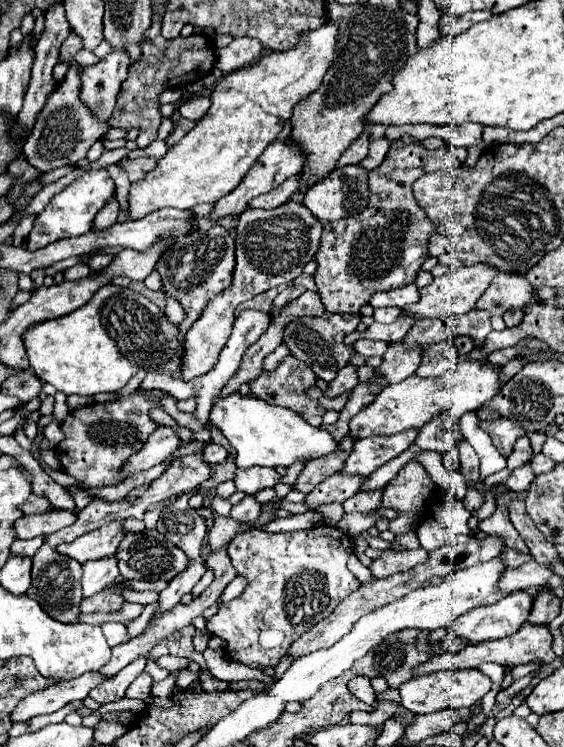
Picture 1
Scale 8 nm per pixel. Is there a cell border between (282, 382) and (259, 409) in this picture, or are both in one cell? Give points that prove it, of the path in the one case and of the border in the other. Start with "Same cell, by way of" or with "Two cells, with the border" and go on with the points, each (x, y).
Two cells, with the border (251, 395), (276, 406), (294, 409), (308, 421), (308, 424), (315, 427), (322, 426)

